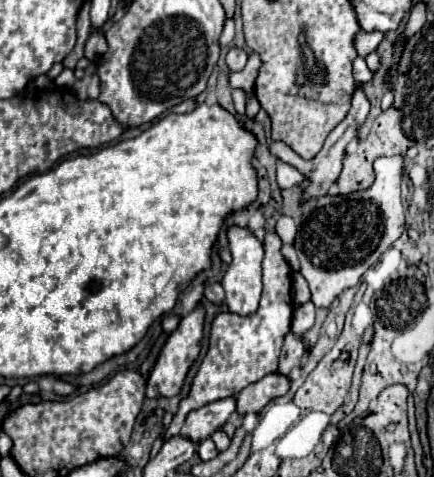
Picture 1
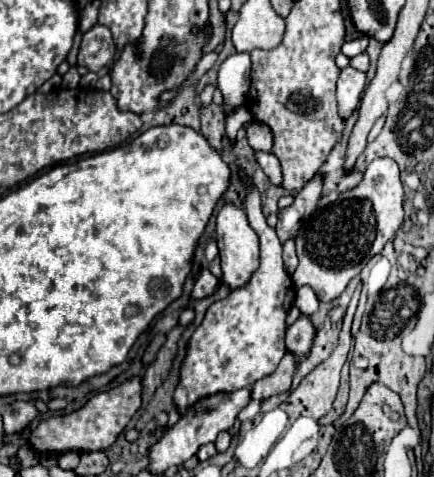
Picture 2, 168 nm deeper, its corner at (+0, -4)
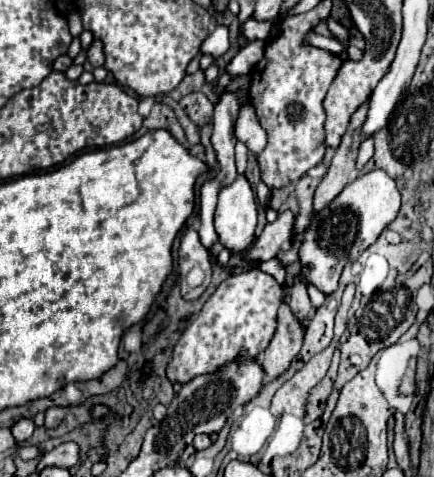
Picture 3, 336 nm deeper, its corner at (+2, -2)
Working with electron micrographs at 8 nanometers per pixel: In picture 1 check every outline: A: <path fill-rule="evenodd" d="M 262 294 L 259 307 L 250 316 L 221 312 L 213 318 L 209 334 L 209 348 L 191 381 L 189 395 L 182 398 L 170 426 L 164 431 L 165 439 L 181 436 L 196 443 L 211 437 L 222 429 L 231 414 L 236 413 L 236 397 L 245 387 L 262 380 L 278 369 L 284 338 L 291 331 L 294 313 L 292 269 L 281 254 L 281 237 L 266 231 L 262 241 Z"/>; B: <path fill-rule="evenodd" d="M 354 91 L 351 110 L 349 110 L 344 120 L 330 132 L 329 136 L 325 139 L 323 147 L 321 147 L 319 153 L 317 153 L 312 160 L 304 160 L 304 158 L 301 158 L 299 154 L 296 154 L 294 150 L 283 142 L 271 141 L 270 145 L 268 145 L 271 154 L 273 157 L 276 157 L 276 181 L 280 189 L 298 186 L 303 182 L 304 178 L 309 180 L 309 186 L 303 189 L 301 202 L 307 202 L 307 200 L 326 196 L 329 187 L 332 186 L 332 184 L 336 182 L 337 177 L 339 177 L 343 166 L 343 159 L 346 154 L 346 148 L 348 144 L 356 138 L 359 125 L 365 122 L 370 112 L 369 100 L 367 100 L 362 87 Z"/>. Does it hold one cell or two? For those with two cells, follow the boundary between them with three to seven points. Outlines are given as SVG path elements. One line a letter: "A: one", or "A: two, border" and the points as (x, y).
A: two, border (235, 397), (229, 396), (215, 399), (193, 409), (186, 416), (178, 431), (178, 435)
B: two, border (276, 159), (280, 158), (292, 165), (304, 177)

